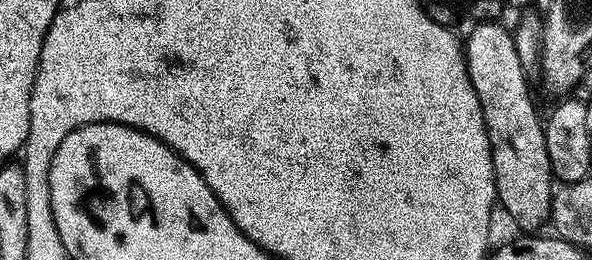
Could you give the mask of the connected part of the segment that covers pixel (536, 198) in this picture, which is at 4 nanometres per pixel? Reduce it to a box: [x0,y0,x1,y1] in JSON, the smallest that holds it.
[466,22,554,233]

